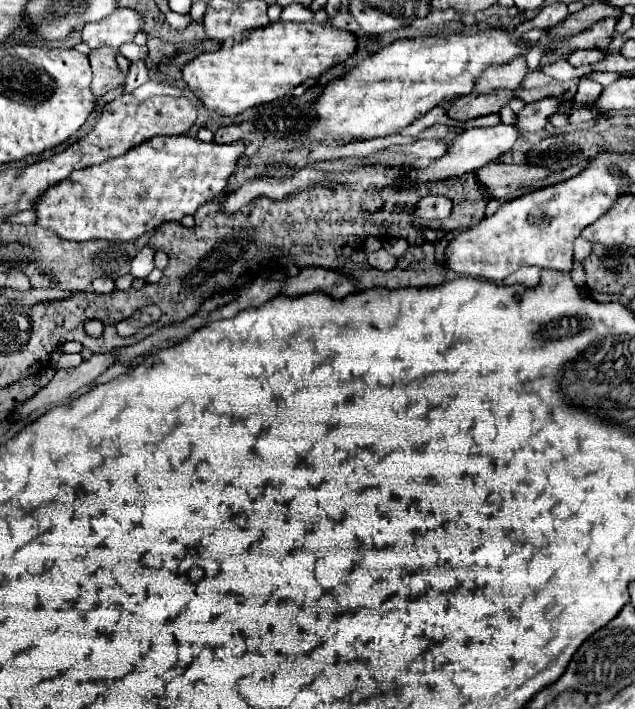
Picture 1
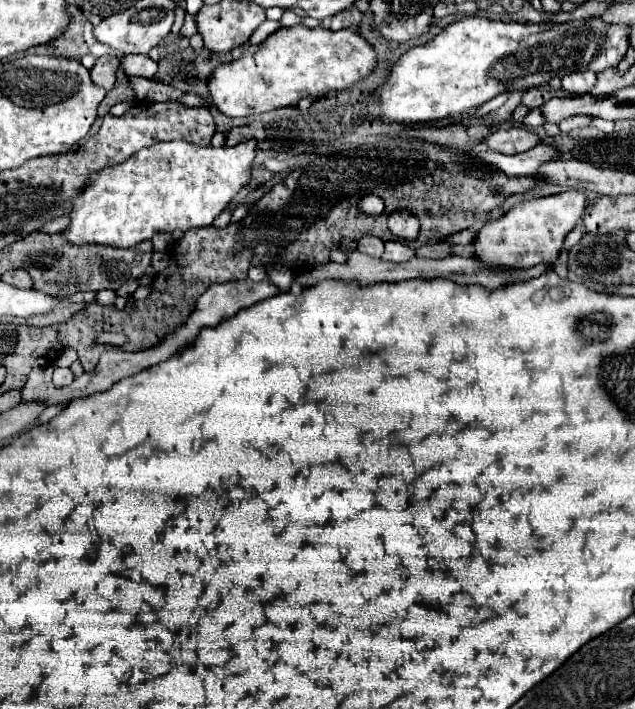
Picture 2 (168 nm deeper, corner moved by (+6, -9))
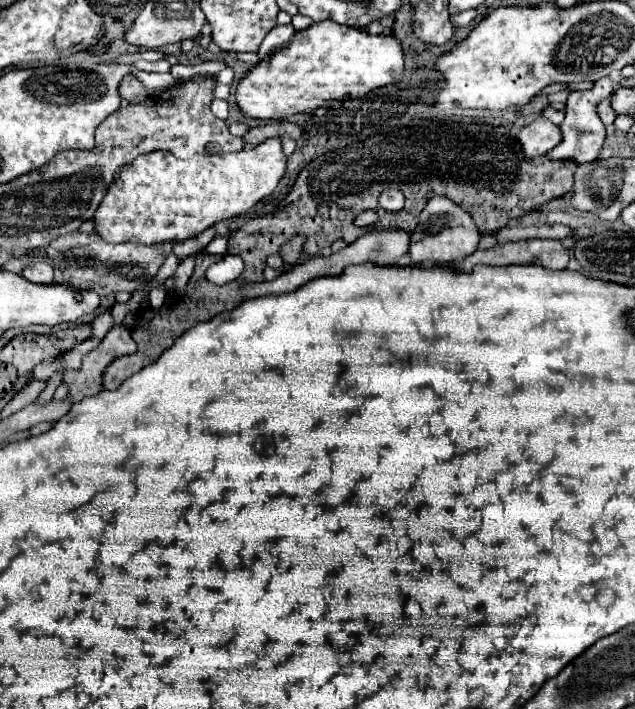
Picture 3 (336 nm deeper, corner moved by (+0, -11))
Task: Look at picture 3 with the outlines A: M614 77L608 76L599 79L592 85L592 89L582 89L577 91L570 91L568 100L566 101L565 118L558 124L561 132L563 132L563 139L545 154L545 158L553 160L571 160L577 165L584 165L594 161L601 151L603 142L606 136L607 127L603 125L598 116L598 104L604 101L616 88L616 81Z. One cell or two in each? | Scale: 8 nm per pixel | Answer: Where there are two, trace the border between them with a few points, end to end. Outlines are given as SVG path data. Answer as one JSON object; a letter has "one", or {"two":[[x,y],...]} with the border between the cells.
{"A":"one"}

